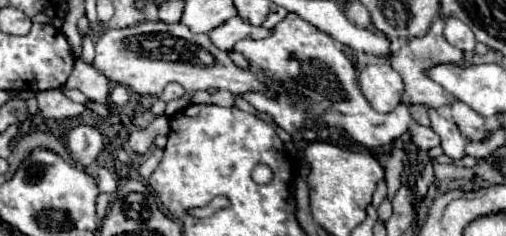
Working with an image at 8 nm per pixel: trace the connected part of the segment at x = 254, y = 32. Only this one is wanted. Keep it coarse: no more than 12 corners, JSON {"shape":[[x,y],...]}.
{"shape":[[240,16],[210,32],[220,50],[242,38],[268,38],[270,28],[252,26]]}

